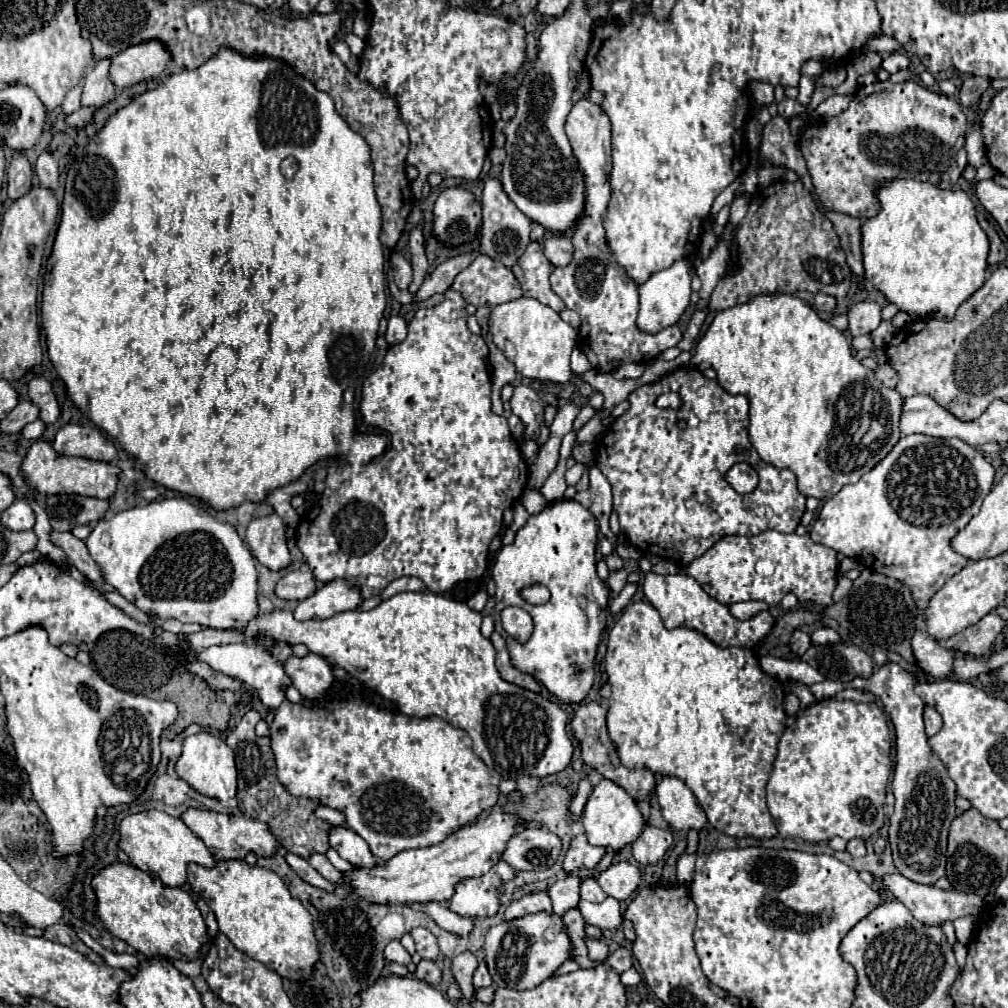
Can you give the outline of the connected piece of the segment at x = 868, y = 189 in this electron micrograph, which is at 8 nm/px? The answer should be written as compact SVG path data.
M915 80L877 81L870 88L864 96L859 88L843 114L823 126L809 126L799 136L799 148L823 208L861 220L873 218L881 210L875 192L883 182L911 178L951 188L967 166L967 120L955 100L935 94Z

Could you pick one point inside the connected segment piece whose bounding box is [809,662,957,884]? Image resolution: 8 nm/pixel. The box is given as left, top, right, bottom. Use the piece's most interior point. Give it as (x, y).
(925, 796)

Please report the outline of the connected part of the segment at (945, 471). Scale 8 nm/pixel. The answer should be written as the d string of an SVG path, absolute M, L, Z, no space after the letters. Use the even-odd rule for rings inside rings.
M925 434L901 436L887 458L863 474L857 484L843 486L839 494L823 502L809 536L813 542L829 546L843 556L857 558L857 562L865 568L871 568L875 564L877 572L907 584L913 592L915 602L923 602L919 606L925 606L947 578L969 564L969 558L953 552L951 540L979 512L983 498L993 486L993 480L995 468L979 450L959 438L943 440Z

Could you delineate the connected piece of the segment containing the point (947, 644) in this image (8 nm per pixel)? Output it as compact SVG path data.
M989 612L985 618L981 618L977 624L965 628L957 636L951 636L949 640L939 642L943 648L959 652L961 656L973 656L979 658L985 652L991 650L991 644L1005 628L1005 620L1001 620L995 612Z

